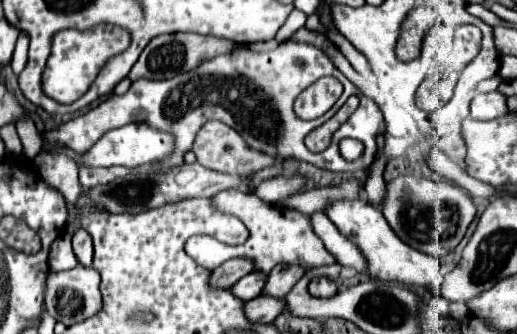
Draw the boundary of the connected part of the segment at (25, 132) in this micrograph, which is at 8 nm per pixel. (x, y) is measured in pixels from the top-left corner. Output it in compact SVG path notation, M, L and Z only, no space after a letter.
M26 117L24 121L20 121L20 123L16 125L16 129L18 129L18 135L20 135L22 145L24 145L24 155L26 155L28 159L34 159L34 157L38 155L38 151L42 151L42 137L40 137L40 133L36 131L32 119Z

